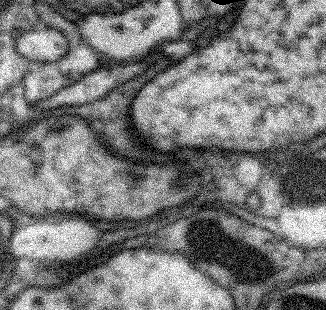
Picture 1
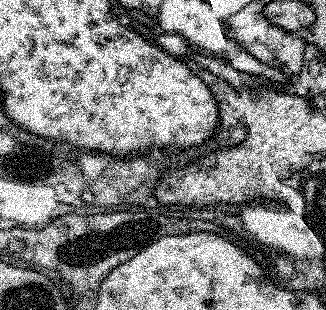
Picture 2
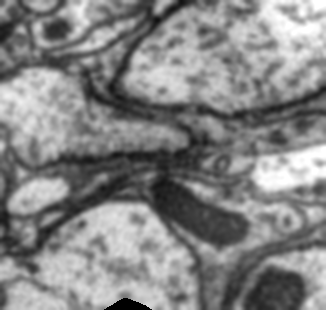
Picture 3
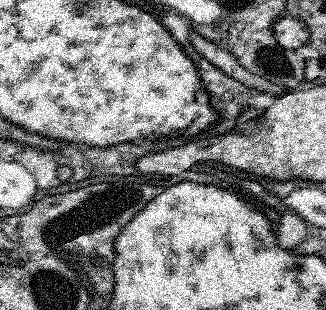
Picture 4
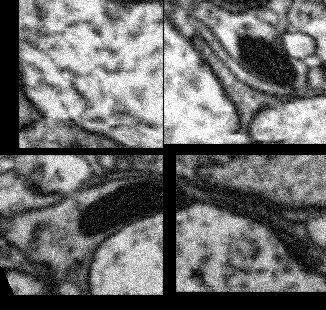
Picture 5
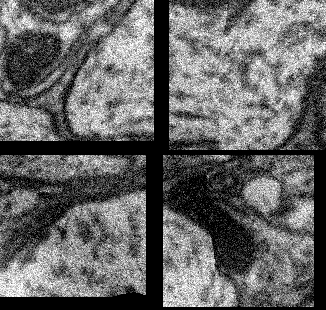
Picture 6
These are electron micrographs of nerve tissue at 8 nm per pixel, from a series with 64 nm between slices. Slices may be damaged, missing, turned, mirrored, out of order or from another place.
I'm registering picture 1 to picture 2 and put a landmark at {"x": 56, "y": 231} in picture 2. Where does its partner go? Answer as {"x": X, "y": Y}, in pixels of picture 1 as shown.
{"x": 279, "y": 247}

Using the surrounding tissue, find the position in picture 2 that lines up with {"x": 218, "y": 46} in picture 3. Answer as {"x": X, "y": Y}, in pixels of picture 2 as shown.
{"x": 129, "y": 83}

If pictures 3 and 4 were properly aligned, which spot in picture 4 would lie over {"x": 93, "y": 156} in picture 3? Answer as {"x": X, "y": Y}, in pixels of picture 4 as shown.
{"x": 258, "y": 166}

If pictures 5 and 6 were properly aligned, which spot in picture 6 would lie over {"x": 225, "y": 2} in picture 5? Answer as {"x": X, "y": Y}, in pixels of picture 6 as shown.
{"x": 68, "y": 4}

